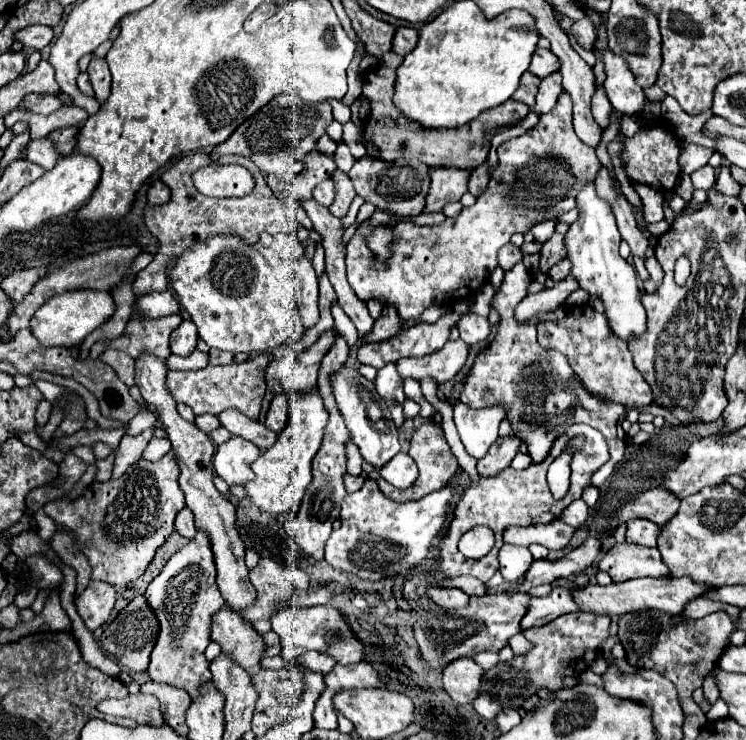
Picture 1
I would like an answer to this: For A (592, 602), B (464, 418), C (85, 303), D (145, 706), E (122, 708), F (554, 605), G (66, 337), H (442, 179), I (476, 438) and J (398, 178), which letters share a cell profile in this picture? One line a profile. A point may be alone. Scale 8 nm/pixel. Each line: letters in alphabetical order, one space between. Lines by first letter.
A
B I
C G
D E
F
H
J

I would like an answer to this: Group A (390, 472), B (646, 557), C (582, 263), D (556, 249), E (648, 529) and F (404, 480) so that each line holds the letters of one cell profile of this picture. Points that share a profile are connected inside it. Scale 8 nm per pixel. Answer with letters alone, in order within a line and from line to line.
A F
B
C
D
E

